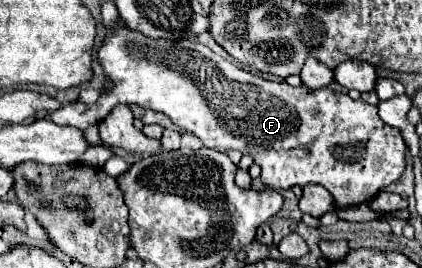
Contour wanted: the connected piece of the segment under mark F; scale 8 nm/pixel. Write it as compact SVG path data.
M117 20L111 34L105 36L101 48L97 50L99 64L109 80L105 92L101 92L97 104L71 102L61 106L49 118L61 126L77 126L81 130L93 126L117 104L137 104L155 112L163 112L171 118L175 126L185 132L195 134L207 148L215 150L239 150L249 154L261 166L263 184L273 190L289 190L291 186L321 184L327 188L335 200L337 208L359 206L371 202L379 190L397 182L405 172L405 140L399 128L385 124L377 108L363 102L351 100L343 92L331 88L309 90L305 86L293 88L287 82L271 82L243 68L237 68L229 60L211 52L207 46L199 44L195 38L183 40L155 40L145 34L131 30L125 20Z

